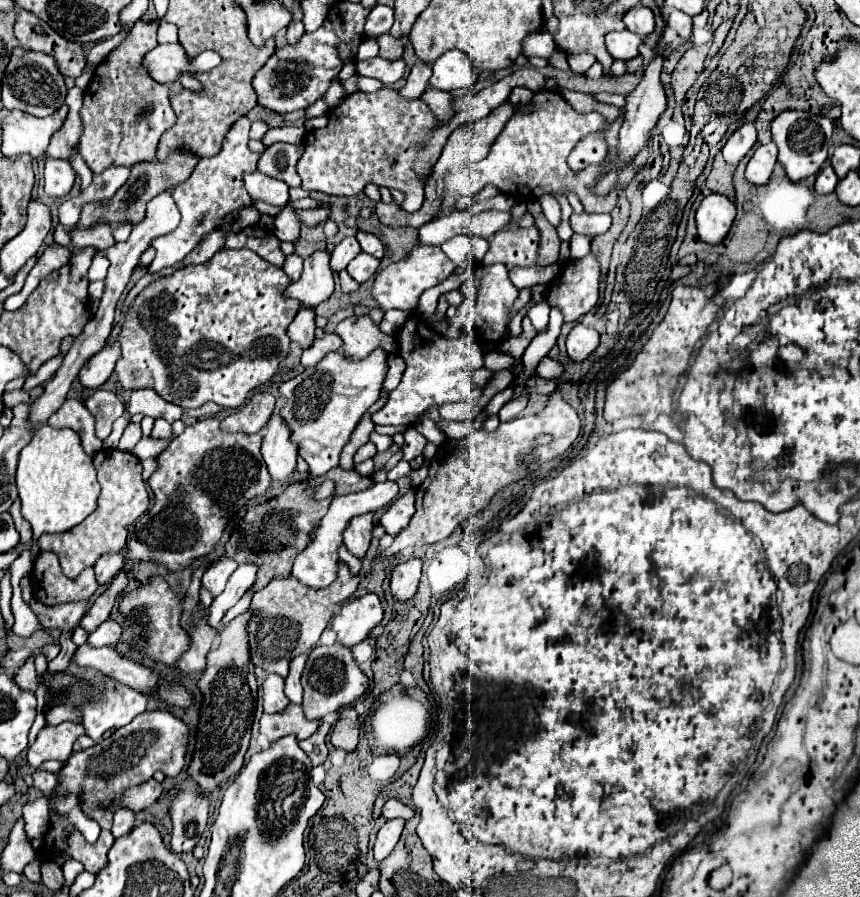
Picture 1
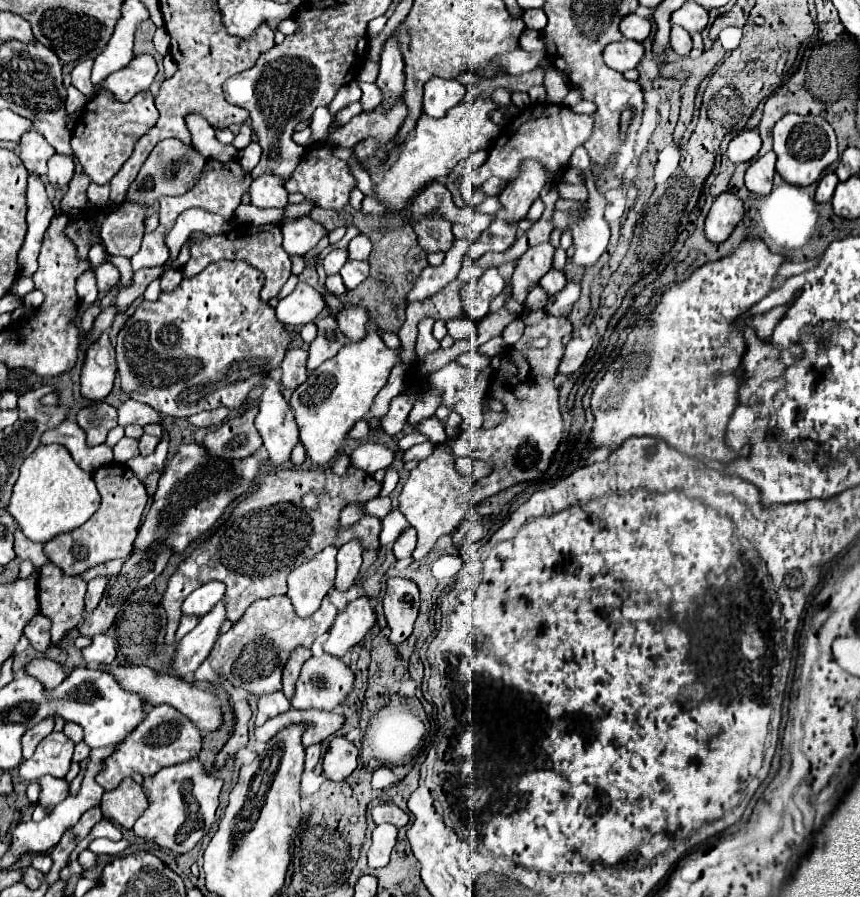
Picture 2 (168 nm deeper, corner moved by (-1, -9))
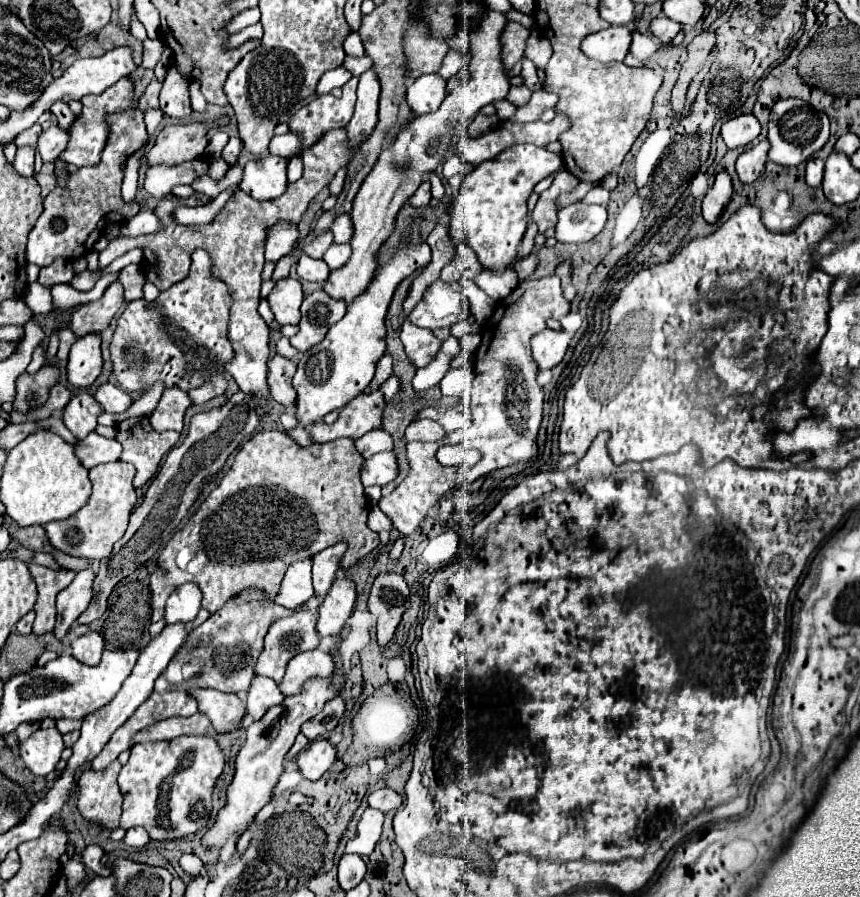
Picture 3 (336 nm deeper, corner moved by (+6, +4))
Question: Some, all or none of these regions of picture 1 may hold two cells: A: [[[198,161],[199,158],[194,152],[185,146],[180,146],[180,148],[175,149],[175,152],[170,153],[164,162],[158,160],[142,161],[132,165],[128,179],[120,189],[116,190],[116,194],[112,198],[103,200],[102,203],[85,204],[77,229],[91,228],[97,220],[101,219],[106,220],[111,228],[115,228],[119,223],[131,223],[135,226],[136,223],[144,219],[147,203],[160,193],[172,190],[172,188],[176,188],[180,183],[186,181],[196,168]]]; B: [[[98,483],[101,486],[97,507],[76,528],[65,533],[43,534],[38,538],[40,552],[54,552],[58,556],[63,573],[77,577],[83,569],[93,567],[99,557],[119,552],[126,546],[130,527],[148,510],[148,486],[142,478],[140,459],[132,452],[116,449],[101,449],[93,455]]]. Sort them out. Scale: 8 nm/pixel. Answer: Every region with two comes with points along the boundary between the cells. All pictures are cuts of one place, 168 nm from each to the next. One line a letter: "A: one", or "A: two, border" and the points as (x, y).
A: one
B: one

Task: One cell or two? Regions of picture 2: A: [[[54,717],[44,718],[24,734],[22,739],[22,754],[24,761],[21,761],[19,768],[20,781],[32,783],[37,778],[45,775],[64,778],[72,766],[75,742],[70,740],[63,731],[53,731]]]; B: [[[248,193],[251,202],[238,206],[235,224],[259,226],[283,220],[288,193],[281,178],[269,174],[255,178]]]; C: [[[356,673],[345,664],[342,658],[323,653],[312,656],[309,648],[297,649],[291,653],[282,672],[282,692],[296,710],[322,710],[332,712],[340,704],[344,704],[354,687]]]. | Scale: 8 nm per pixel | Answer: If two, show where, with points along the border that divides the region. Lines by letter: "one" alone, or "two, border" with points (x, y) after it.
A: two, border (54, 731), (51, 731), (36, 746), (32, 754), (24, 760)
B: two, border (250, 204), (252, 203), (261, 208), (279, 207), (283, 209)
C: two, border (312, 656), (301, 667), (295, 682), (294, 693), (290, 698), (291, 700)

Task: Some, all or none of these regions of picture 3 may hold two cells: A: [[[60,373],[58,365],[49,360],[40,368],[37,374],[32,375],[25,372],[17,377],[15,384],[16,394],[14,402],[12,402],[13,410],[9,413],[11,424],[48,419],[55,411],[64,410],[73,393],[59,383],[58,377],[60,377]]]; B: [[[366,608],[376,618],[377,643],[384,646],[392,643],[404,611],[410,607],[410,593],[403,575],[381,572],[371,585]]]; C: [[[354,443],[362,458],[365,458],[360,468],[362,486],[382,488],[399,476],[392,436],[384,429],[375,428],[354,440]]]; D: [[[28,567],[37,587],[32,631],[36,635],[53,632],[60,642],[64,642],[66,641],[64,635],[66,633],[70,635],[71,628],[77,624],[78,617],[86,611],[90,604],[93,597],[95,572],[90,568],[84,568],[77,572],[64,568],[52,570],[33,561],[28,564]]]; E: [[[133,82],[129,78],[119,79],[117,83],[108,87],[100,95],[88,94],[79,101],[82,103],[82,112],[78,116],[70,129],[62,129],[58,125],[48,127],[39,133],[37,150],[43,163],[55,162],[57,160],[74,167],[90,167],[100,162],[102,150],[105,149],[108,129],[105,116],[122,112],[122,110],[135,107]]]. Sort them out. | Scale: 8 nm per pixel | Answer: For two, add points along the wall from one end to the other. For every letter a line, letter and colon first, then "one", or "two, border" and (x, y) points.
A: two, border (58, 383), (48, 391), (48, 397), (42, 406), (27, 412), (13, 410)
B: one
C: two, border (392, 452), (376, 452), (365, 458)
D: two, border (76, 572), (71, 581), (55, 598), (56, 619), (53, 631)
E: two, border (69, 129), (69, 139), (66, 143), (66, 148), (57, 156), (57, 159)

